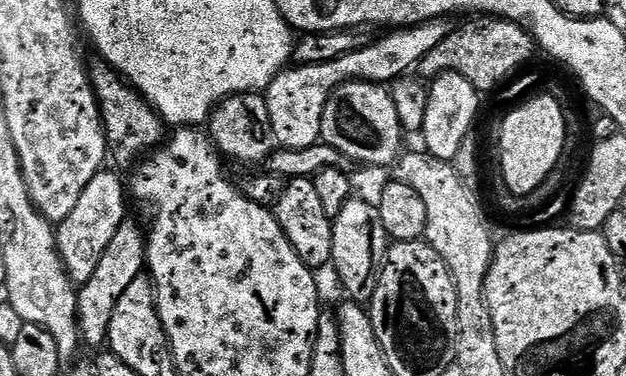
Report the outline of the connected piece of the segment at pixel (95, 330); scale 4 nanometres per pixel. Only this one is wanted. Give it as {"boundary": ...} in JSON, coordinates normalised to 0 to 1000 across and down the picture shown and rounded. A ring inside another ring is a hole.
{"boundary":[[[214,582],[198,585],[196,598],[181,622],[174,654],[168,654],[168,676],[161,676],[161,697],[155,697],[155,718],[149,718],[149,739],[136,750],[123,777],[126,801],[126,888],[134,918],[145,926],[166,923],[174,856],[181,856],[181,824],[187,824],[187,803],[193,803],[193,782],[206,771],[219,737],[230,731],[235,697],[235,630],[230,609],[222,609]]]}

